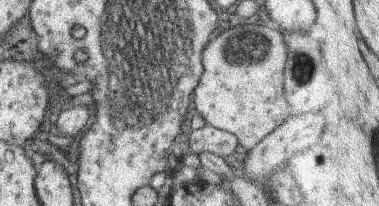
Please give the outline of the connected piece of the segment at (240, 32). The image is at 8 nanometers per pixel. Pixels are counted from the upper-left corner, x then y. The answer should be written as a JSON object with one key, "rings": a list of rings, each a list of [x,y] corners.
{"rings":[[[262,23],[230,27],[212,38],[202,51],[203,72],[192,94],[196,111],[208,126],[229,131],[235,136],[236,142],[246,149],[248,155],[270,131],[274,131],[274,127],[278,127],[290,115],[290,105],[284,97],[284,63],[286,45],[280,31]]]}

